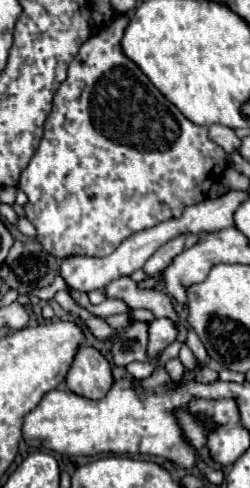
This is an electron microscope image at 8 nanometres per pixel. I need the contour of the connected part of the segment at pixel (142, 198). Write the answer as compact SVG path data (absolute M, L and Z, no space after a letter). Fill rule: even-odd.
M116 16L106 28L102 28L98 34L94 34L92 38L88 38L82 46L80 46L80 52L76 54L76 58L70 62L70 68L68 68L68 78L60 84L56 96L64 96L62 98L62 104L52 108L48 120L46 120L46 126L44 126L44 136L42 136L42 142L36 150L36 154L32 156L32 160L28 162L28 166L22 170L20 174L20 184L18 188L28 196L28 202L24 204L24 212L26 212L26 218L34 224L36 228L36 240L42 244L42 248L52 254L52 256L58 256L58 258L68 258L68 256L108 256L112 254L126 238L130 238L132 234L136 232L142 232L142 230L148 230L152 226L158 226L166 220L172 220L176 216L182 216L182 212L196 204L196 196L198 196L198 202L204 200L208 196L208 190L212 186L212 180L218 178L218 172L224 172L228 168L228 162L226 162L226 152L210 140L208 136L208 128L206 126L198 126L194 122L190 122L172 102L168 104L168 100L160 94L160 90L142 74L142 70L132 62L128 60L124 54L122 54L122 48L120 48L120 40L122 40L122 34L124 34L124 28L128 24L128 18L126 16Z

